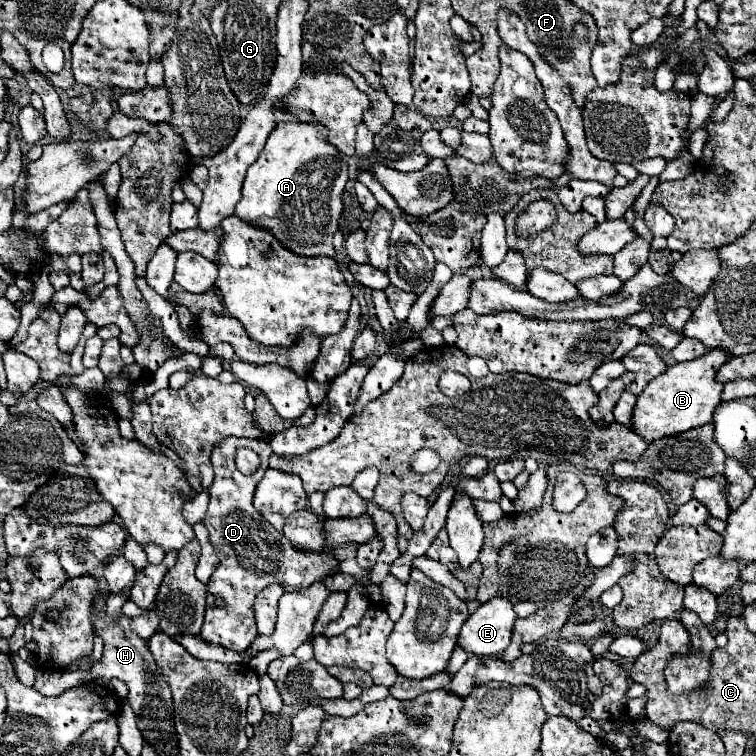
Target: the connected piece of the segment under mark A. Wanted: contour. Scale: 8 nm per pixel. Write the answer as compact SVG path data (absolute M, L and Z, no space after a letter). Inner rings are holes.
M278 123L276 129L270 133L266 147L262 149L260 157L250 165L244 187L242 187L242 199L236 205L236 215L242 221L248 221L254 227L268 227L270 233L288 249L292 249L298 255L326 255L334 257L332 238L339 229L342 218L342 191L348 181L348 163L344 155L326 139L328 127L322 123ZM302 215L330 215L330 219L310 219L305 221ZM330 221L330 225L312 225L312 223L324 223Z

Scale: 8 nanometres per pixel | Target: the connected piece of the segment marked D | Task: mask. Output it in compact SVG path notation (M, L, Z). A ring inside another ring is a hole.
M226 437L212 449L212 465L216 477L210 485L210 505L204 517L204 525L210 533L210 543L214 545L220 563L208 581L206 617L200 637L206 643L222 645L234 651L246 651L258 635L252 613L252 603L258 589L268 587L272 581L282 581L286 591L296 591L338 571L334 559L326 551L298 553L296 549L292 549L292 545L288 545L288 539L282 533L272 531L274 539L270 539L272 535L266 533L262 517L252 505L252 493L256 489L256 481L260 479L260 475L264 475L264 471L269 468L272 453L272 447L262 439L236 437ZM238 447L248 447L258 453L262 465L256 473L244 475L238 471L234 461Z

